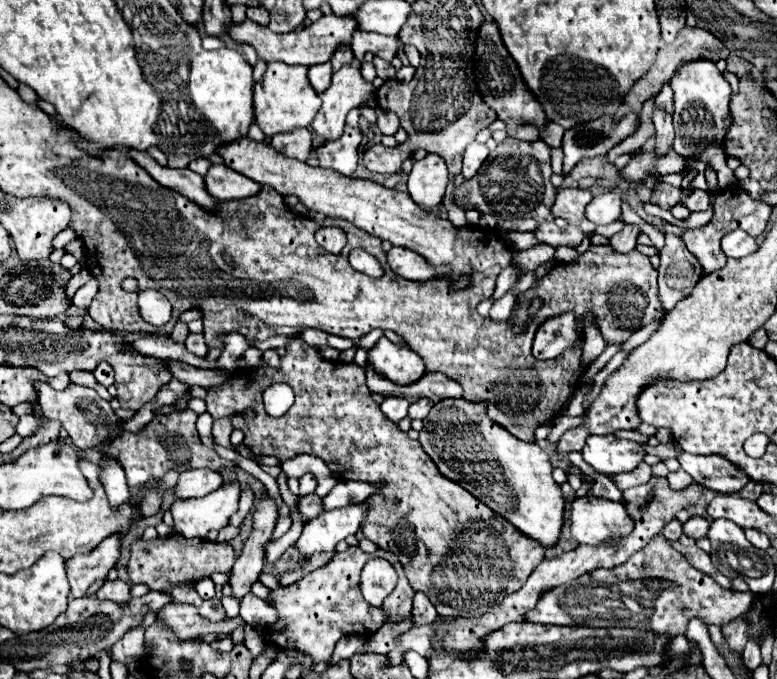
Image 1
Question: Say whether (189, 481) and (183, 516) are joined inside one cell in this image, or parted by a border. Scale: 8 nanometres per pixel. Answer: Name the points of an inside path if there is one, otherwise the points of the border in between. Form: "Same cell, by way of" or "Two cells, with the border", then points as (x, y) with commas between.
Two cells, with the border (178, 499), (201, 498), (210, 492), (215, 492), (218, 488), (228, 485), (230, 482), (234, 482), (236, 479)

